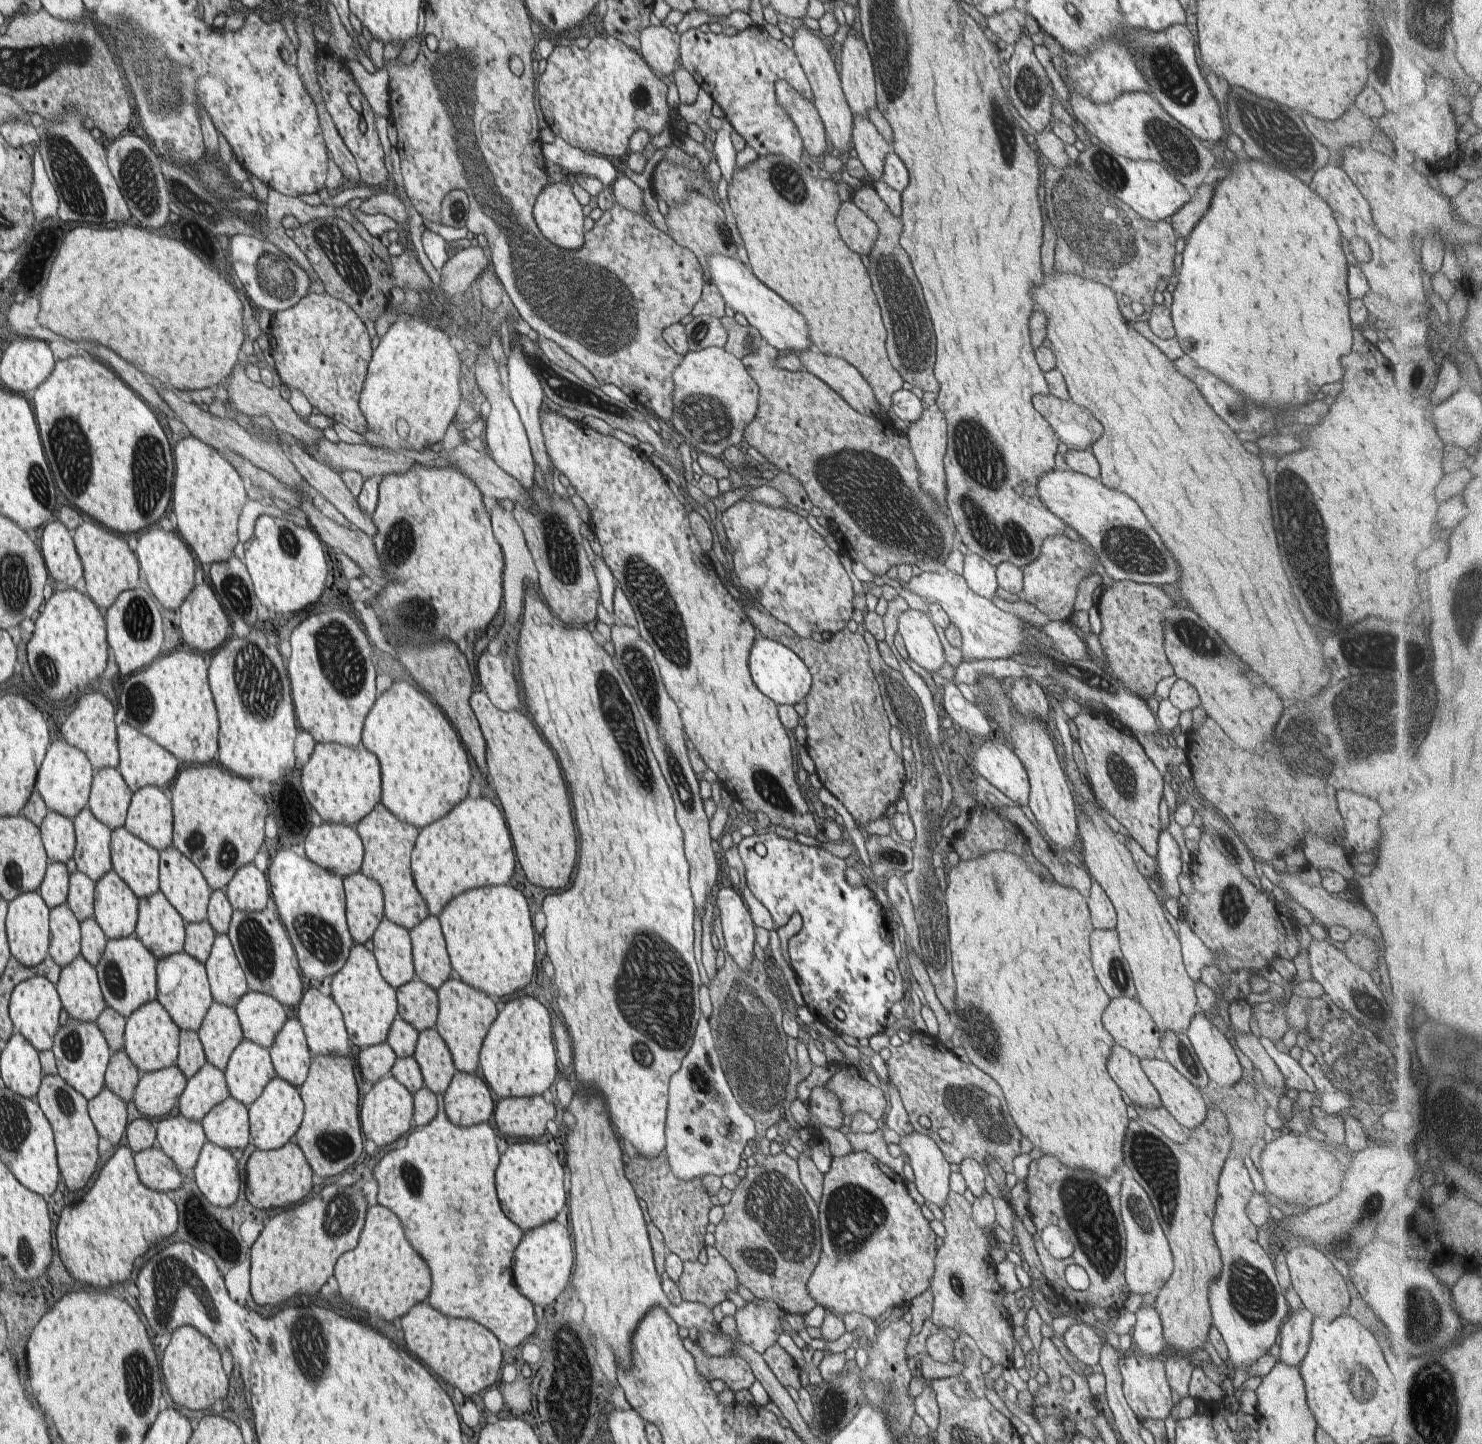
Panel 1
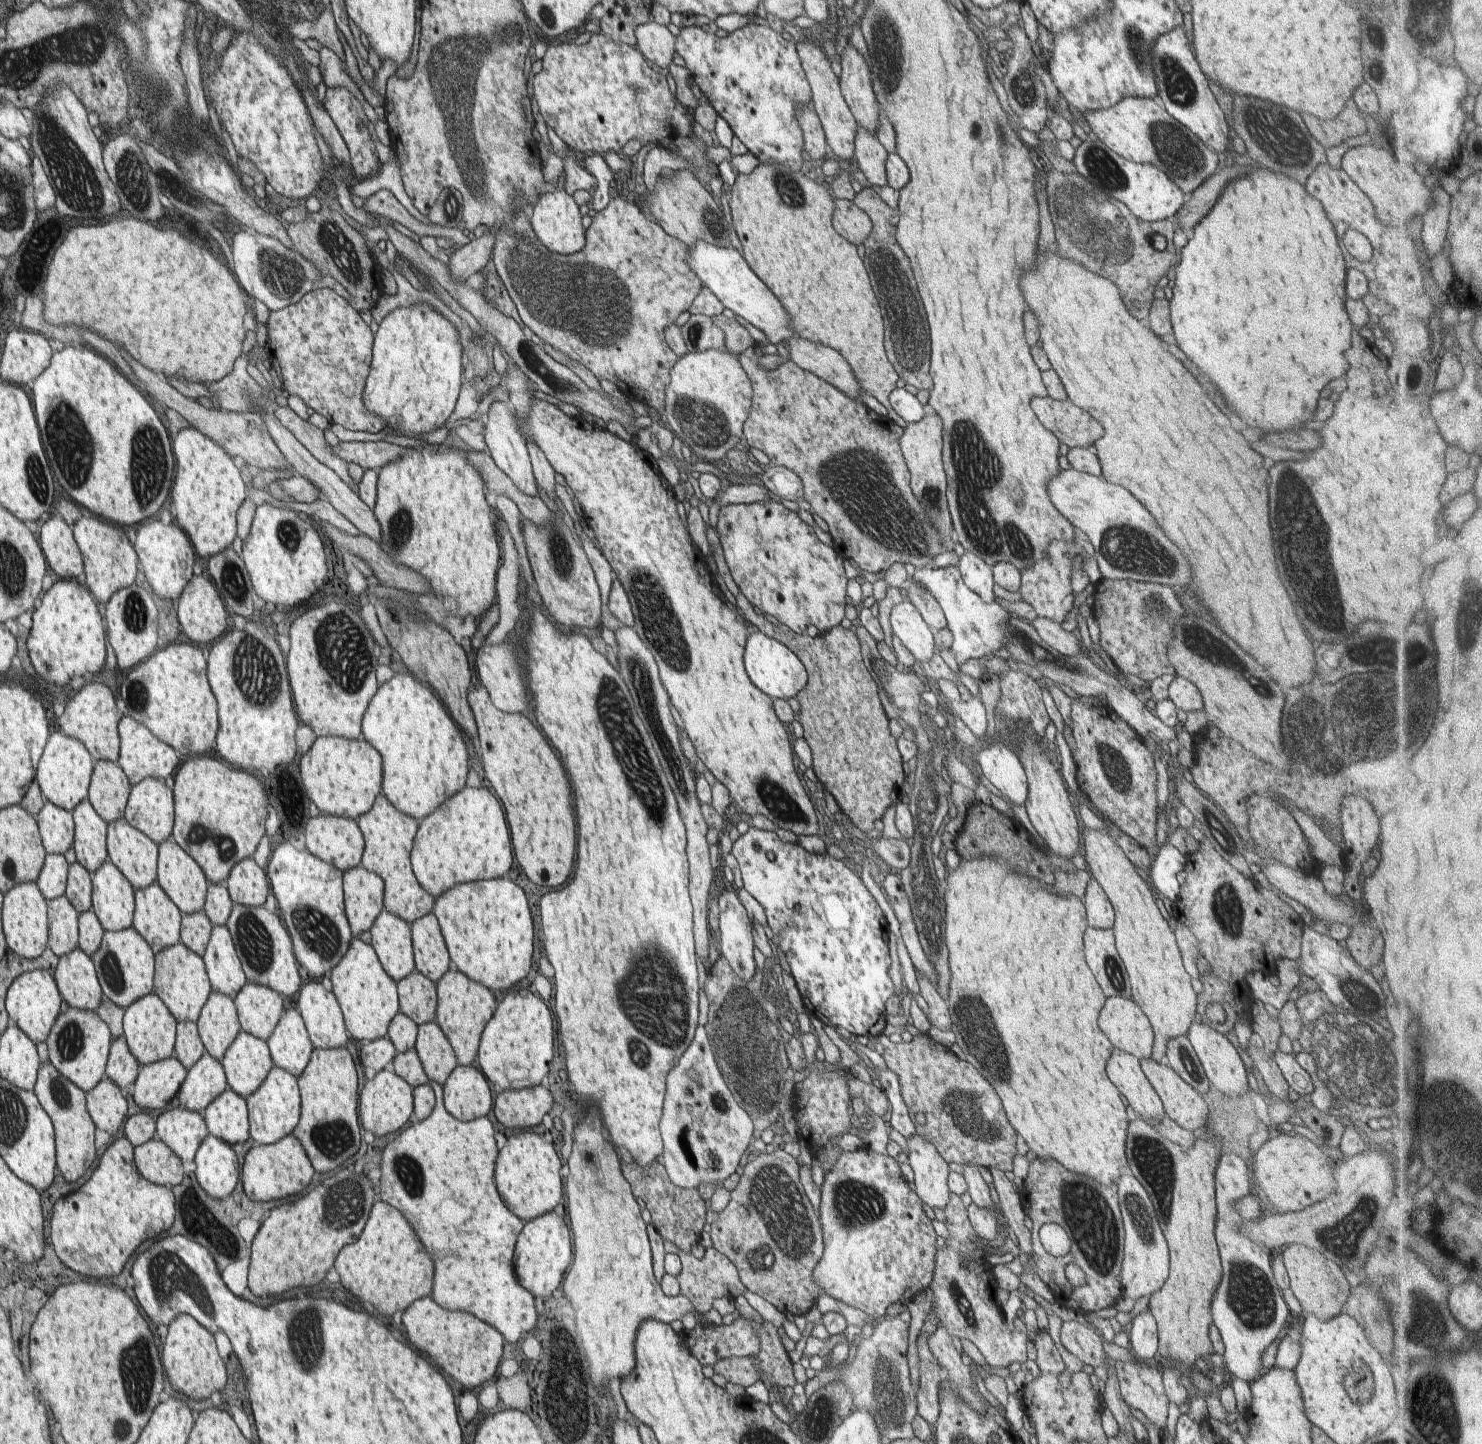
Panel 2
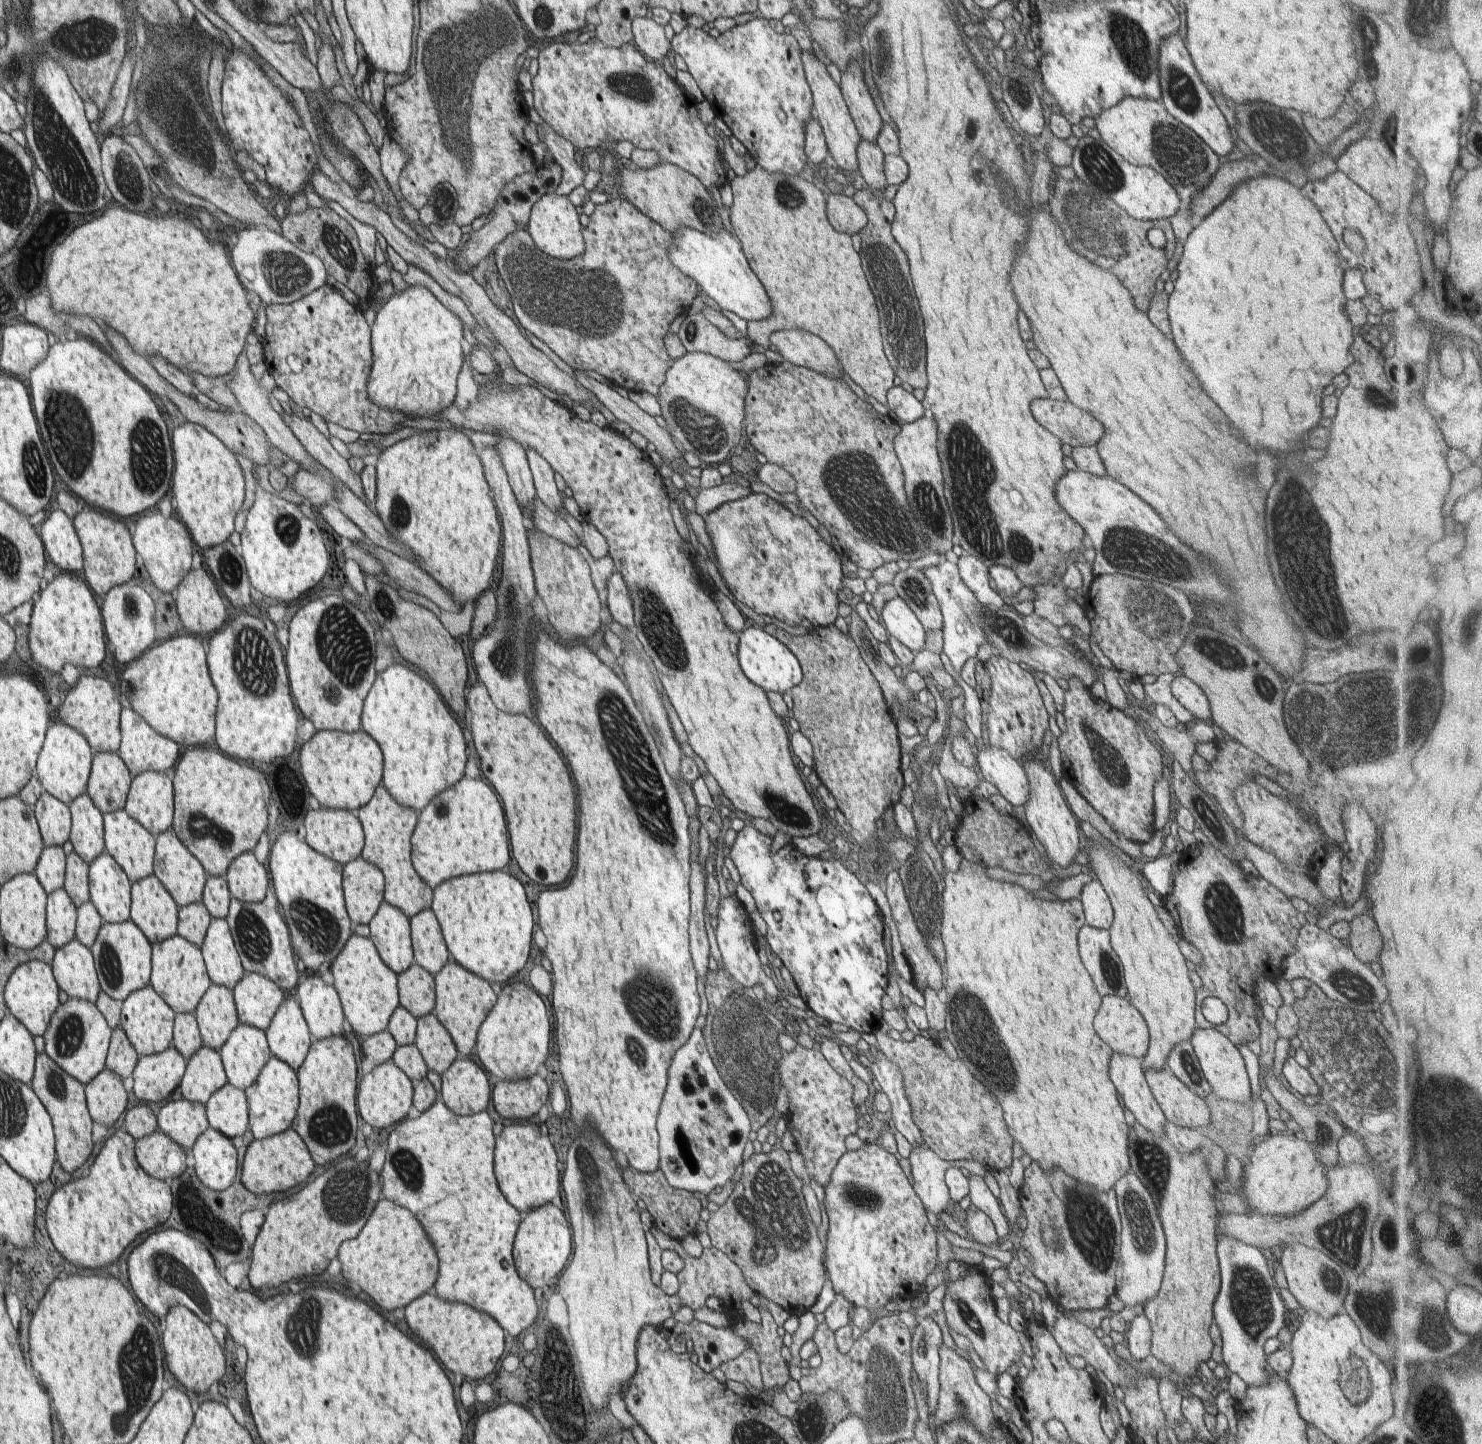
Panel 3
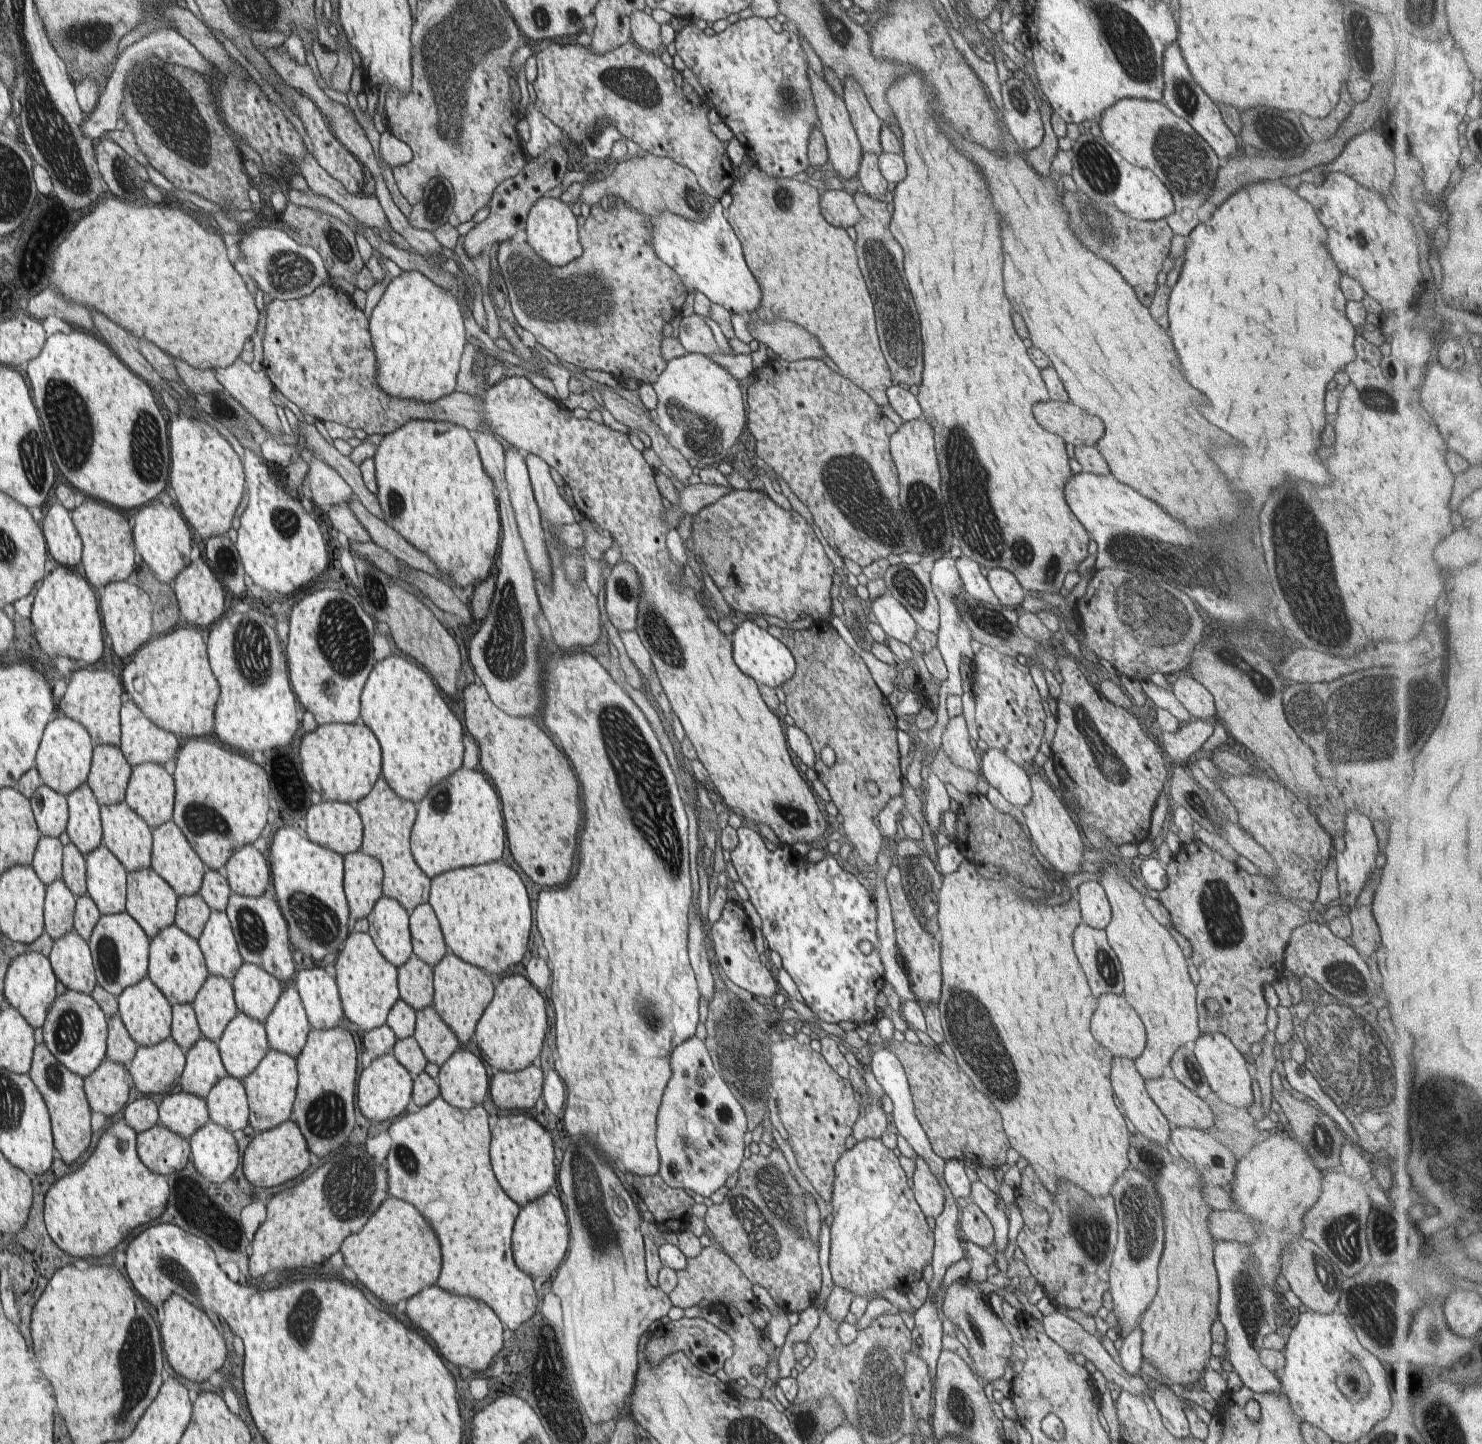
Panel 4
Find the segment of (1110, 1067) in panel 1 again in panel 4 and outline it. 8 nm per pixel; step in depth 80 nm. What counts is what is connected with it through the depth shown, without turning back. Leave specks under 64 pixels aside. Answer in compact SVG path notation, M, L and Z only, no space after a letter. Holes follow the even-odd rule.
M1113 1057L1111 1068L1111 1085L1120 1101L1118 1104L1119 1108L1124 1110L1123 1112L1126 1112L1126 1116L1132 1121L1137 1132L1142 1133L1146 1138L1149 1138L1156 1144L1162 1146L1169 1145L1171 1147L1170 1133L1172 1128L1169 1126L1169 1122L1166 1120L1164 1114L1162 1114L1162 1111L1148 1094L1145 1087L1145 1080L1136 1068L1135 1059Z

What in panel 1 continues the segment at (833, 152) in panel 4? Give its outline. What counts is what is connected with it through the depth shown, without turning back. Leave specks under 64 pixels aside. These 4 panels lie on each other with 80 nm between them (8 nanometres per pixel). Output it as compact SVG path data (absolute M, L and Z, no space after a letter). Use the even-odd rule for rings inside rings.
M800 26L794 31L792 38L792 50L796 53L801 67L811 84L813 90L812 101L816 105L817 111L823 120L825 133L830 142L830 150L839 155L846 152L852 154L852 142L850 139L853 134L853 112L847 103L844 91L841 87L841 80L834 67L834 61L830 56L828 43L822 41L812 29Z

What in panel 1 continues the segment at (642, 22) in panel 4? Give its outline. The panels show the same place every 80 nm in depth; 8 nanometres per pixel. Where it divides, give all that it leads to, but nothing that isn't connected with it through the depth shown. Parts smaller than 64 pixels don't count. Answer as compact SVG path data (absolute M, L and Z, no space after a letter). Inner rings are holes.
M664 25L648 27L640 33L639 54L648 63L656 76L666 81L676 70L676 60L680 58L678 33L671 32Z

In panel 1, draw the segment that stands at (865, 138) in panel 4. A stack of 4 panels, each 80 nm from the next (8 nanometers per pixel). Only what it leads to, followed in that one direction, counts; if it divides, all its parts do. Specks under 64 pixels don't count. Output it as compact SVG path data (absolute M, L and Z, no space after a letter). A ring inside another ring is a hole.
M851 28L847 33L843 45L839 48L840 55L840 80L847 103L854 115L868 116L870 109L877 106L875 72L872 57L863 35Z

